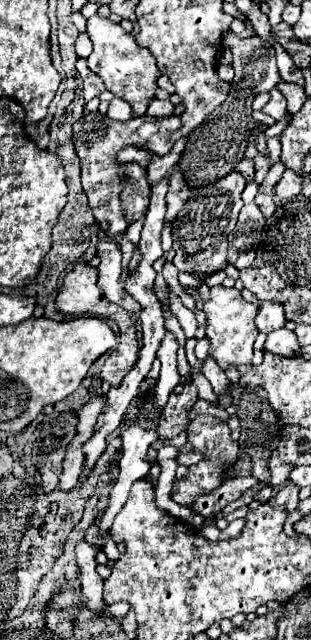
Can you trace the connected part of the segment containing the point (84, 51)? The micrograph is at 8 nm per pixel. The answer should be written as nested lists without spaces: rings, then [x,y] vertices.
[[[79,34],[77,42],[75,42],[75,48],[77,48],[79,58],[87,58],[91,54],[91,40],[87,38],[87,34]]]

